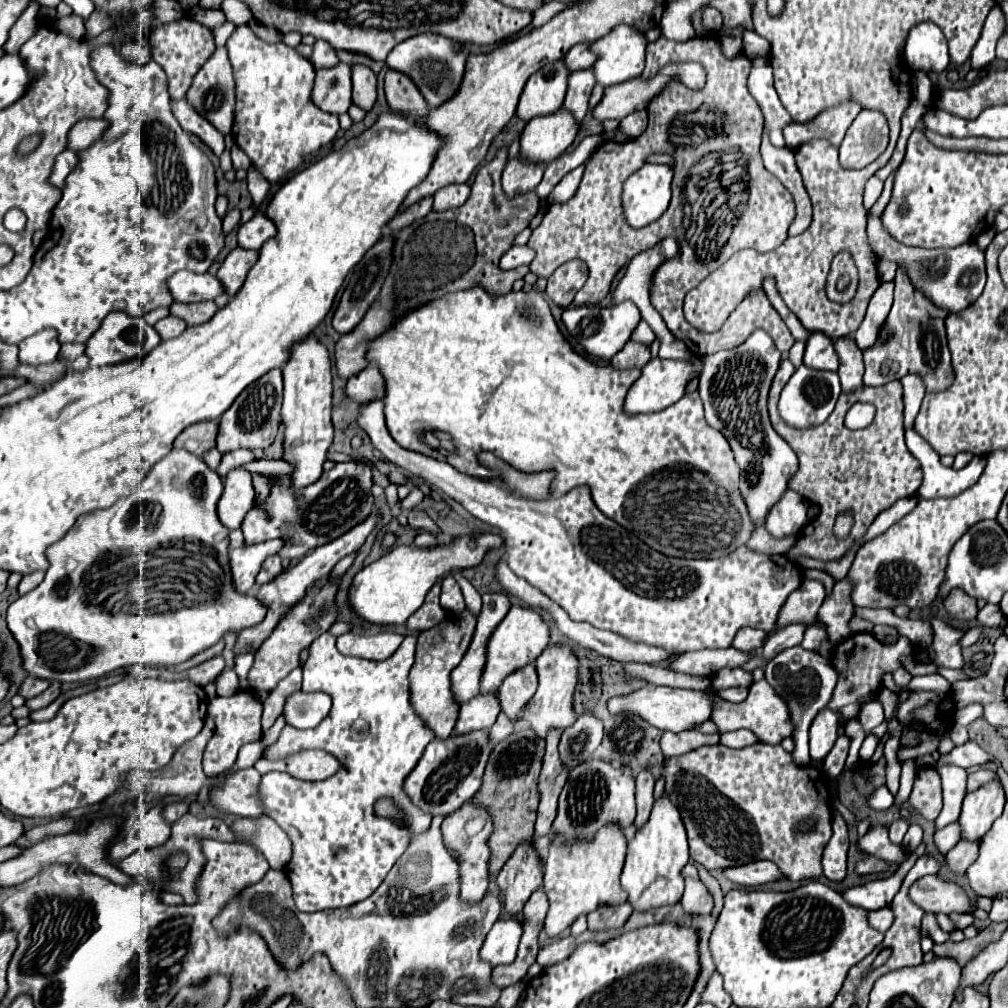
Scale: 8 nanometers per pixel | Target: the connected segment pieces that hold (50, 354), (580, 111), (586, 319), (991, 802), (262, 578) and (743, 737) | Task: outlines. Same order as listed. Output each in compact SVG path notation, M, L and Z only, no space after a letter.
M42 330L18 344L18 358L26 364L52 362L58 356L58 352L60 352L60 342L54 330Z
M578 70L570 74L570 82L568 82L568 92L564 98L562 108L570 110L576 120L582 120L586 116L586 106L588 106L588 98L592 94L592 86L594 86L594 70Z
M622 302L622 304L614 304L614 306L606 306L606 308L598 306L598 304L594 304L594 306L572 306L572 308L564 310L562 322L564 322L568 334L574 340L578 340L588 354L610 360L630 340L634 328L640 322L640 310L638 310L638 306L634 306L634 302Z
M1000 780L988 782L964 798L962 814L958 818L964 840L980 840L992 826L992 822L1004 810L1004 786Z
M274 554L274 556L266 558L266 562L262 564L262 570L260 570L260 572L258 572L258 576L256 576L256 584L258 584L258 586L262 586L262 584L266 584L266 582L274 580L280 572L282 572L280 556L278 556L278 554Z
M738 730L738 732L726 732L720 734L720 744L728 746L728 748L744 748L758 742L756 736L750 730Z

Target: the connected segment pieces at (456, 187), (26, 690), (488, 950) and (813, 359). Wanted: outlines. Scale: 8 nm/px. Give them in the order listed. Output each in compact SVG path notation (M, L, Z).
M452 184L434 194L434 210L444 212L450 208L460 208L470 196L468 184Z
M28 676L28 678L20 684L18 694L20 694L24 700L28 700L28 698L34 698L34 696L42 694L48 686L50 686L48 680L40 680L40 678L36 678L36 676Z
M514 918L498 920L484 940L484 946L480 950L482 960L490 962L492 966L514 962L522 932L522 922Z
M812 334L808 338L804 364L816 370L838 370L838 354L826 334Z

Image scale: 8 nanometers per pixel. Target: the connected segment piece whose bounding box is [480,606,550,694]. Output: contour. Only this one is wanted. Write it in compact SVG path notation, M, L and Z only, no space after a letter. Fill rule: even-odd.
M512 606L510 612L506 614L506 618L498 624L498 628L494 630L494 634L490 636L488 642L488 654L486 654L486 668L482 672L482 684L480 684L480 692L492 692L498 690L502 680L514 672L520 666L526 666L530 662L534 662L542 650L548 646L550 642L550 628L548 624L542 620L542 616L530 608L522 608L522 606Z

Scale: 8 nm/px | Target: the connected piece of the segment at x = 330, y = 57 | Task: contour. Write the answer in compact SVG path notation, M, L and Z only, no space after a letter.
M316 40L314 50L312 50L312 56L310 56L310 62L316 68L330 68L330 66L336 66L340 60L336 56L336 50L328 42Z

